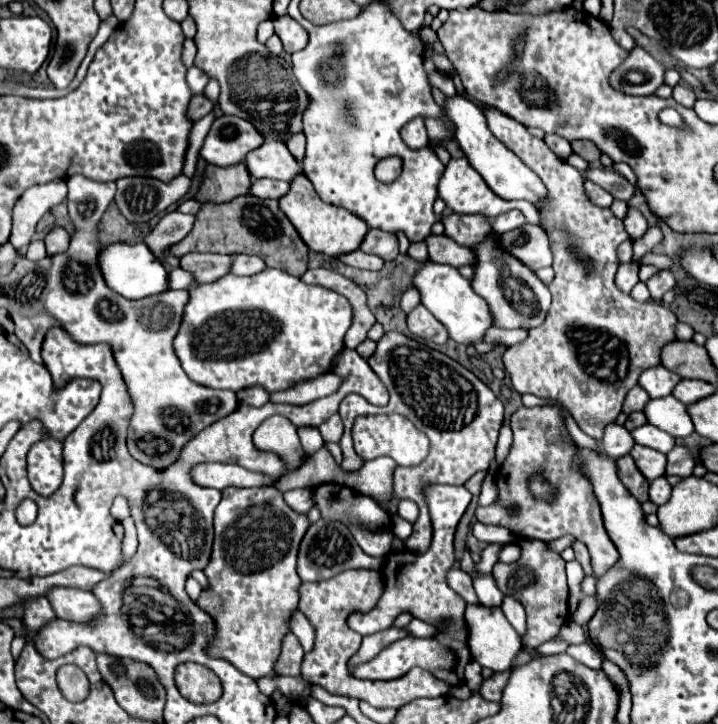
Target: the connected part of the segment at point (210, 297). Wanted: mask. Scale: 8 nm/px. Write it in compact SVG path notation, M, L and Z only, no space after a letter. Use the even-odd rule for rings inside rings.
M265 268L257 276L223 276L213 284L189 290L181 328L173 340L173 350L185 374L203 386L241 390L249 386L263 386L267 392L285 390L299 380L313 378L331 370L331 360L343 350L343 336L351 326L351 304L341 294L323 286L309 286L287 272Z

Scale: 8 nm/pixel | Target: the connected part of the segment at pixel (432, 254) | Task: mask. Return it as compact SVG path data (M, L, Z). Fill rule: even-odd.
M445 234L443 236L429 236L429 238L425 238L425 244L429 248L429 258L433 258L435 262L453 264L455 268L477 264L475 252L471 248L459 246L455 240L451 240Z

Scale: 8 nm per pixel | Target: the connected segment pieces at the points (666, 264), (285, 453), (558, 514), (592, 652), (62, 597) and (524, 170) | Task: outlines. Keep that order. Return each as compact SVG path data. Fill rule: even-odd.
M653 252L645 254L645 258L641 260L641 264L645 264L645 262L657 266L659 270L663 270L663 268L671 268L671 266L673 266L673 260L671 260L669 256L665 256L665 254L653 254Z
M283 416L267 418L255 430L253 443L258 450L277 452L289 464L289 472L297 470L307 458L297 436L297 428Z
M553 404L535 408L523 406L511 416L511 430L513 444L509 456L495 476L497 500L491 506L477 508L477 520L483 524L509 528L515 538L535 538L549 542L571 534L587 546L593 574L605 574L617 562L619 552L603 528L603 516L597 504L597 496L593 496L593 486L589 484L589 478L581 472L581 468L577 468L577 444L573 442L565 426L563 410ZM533 472L541 472L541 476L545 476L545 482L555 488L553 502L537 500L537 496L529 492L529 480Z
M591 642L585 644L577 644L577 646L569 646L567 654L573 656L577 662L593 668L593 670L601 670L601 662L603 662L603 654L599 652L599 648Z
M53 588L47 600L51 602L55 614L65 620L85 622L99 612L99 602L91 592L79 588Z
M445 98L445 114L455 124L455 140L459 142L461 150L465 152L469 164L479 172L479 176L487 182L487 186L505 200L529 200L531 204L537 204L545 196L543 182L529 172L529 168L513 156L511 150L507 150L487 128L485 116L481 110L467 98Z

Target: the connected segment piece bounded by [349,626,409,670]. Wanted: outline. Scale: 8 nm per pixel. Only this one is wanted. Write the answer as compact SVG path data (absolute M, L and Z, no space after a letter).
M391 626L389 630L383 630L383 632L377 632L377 634L369 634L369 636L365 636L361 648L359 648L357 654L349 660L349 670L351 670L353 666L357 666L359 662L367 662L367 660L371 660L371 658L377 656L385 646L389 646L389 644L395 642L395 640L405 638L407 634L409 634L407 630Z

